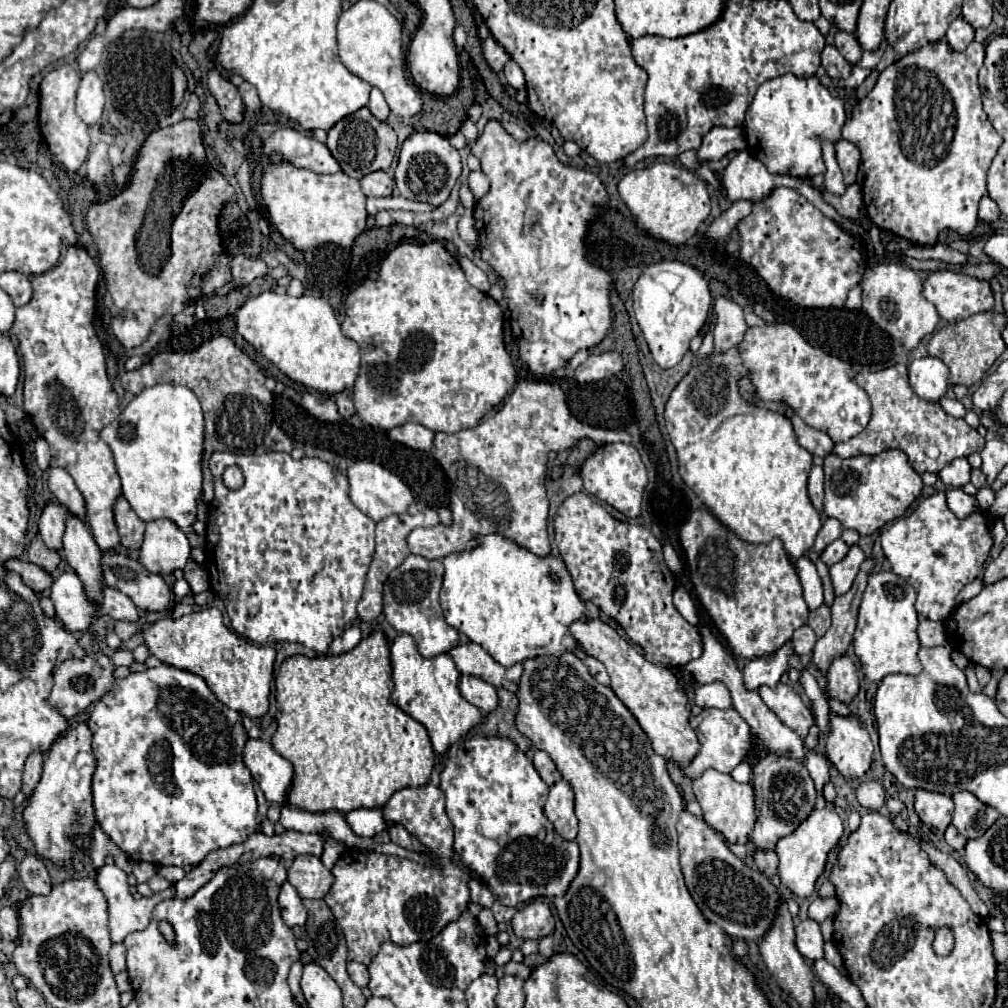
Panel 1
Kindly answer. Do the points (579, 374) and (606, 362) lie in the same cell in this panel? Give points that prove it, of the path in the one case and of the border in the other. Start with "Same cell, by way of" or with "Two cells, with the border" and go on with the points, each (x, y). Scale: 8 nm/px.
Same cell, by way of (593, 370)

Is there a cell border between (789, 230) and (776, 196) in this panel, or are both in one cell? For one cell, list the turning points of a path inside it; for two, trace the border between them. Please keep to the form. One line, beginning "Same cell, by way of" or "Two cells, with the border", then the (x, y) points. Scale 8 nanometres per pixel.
Same cell, by way of (781, 213)

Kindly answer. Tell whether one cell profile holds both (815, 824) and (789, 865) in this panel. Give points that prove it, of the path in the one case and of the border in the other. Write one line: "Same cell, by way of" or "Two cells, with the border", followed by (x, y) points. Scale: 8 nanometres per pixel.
Same cell, by way of (811, 848)

